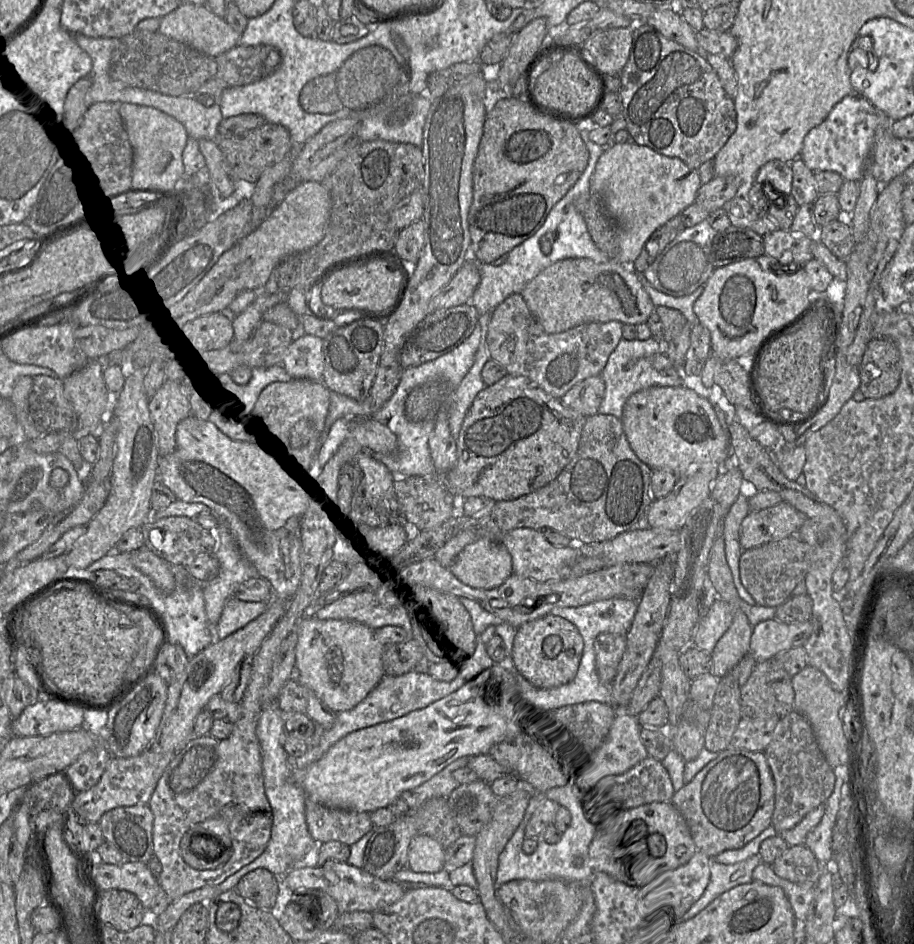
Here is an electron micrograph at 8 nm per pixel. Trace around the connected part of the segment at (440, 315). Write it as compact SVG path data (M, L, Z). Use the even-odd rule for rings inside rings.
M469 302L459 306L430 311L407 336L400 350L400 364L404 369L422 365L460 346L473 333L479 312Z

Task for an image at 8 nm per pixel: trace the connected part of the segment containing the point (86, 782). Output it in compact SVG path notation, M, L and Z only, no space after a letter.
M96 747L81 754L65 771L74 791L87 791L95 786L111 757L107 747Z

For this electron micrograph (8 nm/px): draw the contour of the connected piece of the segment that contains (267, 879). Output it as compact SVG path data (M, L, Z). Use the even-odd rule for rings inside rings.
M259 868L243 876L234 889L258 909L270 912L276 903L279 878Z

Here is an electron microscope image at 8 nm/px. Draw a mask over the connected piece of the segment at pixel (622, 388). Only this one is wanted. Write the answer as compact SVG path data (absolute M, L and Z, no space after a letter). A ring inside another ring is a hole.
M654 338L646 341L621 339L601 372L605 384L604 398L598 408L598 414L612 415L621 418L627 399L634 393L652 386L660 387L685 387L684 374L678 370L678 378L662 375L652 363L651 357L661 351L661 343Z

